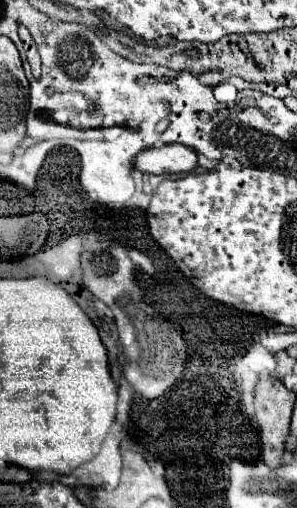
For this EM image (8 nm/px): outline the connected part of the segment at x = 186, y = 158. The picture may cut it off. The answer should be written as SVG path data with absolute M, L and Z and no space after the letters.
M166 144L162 148L142 150L134 168L146 174L176 174L176 172L192 172L196 166L196 152L184 144Z

